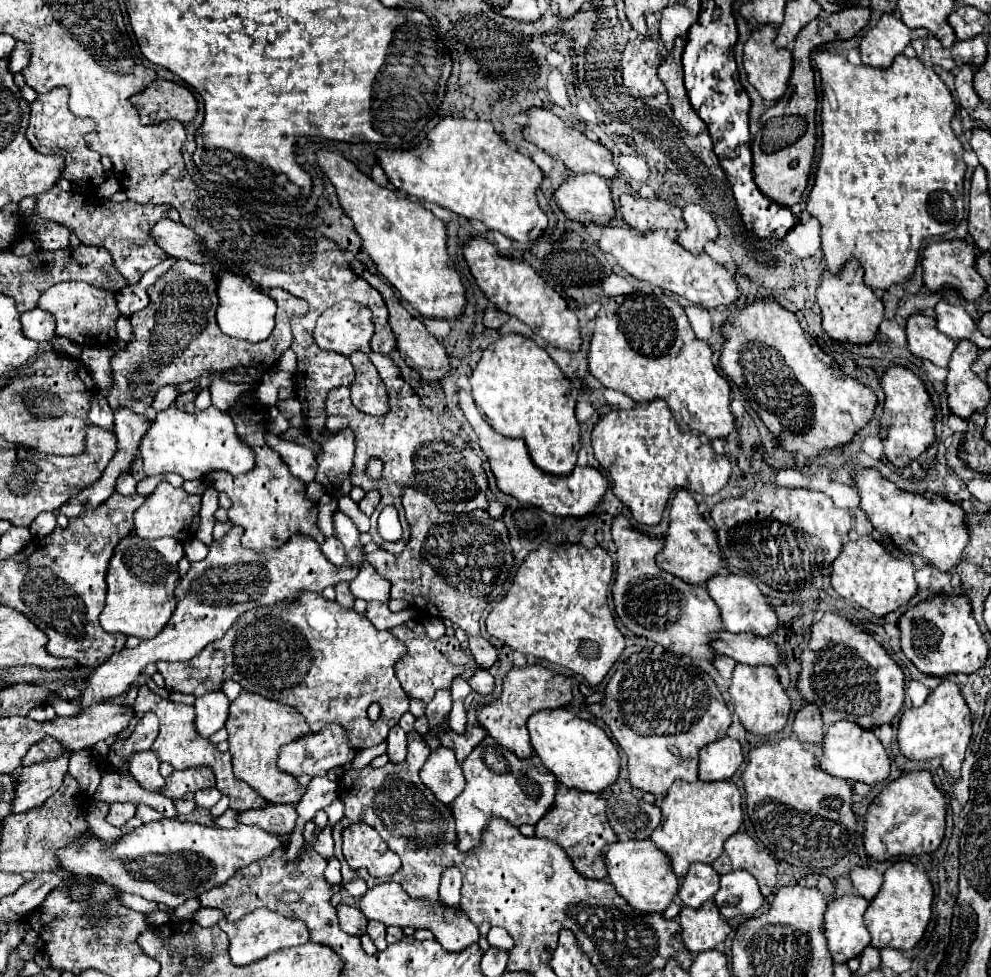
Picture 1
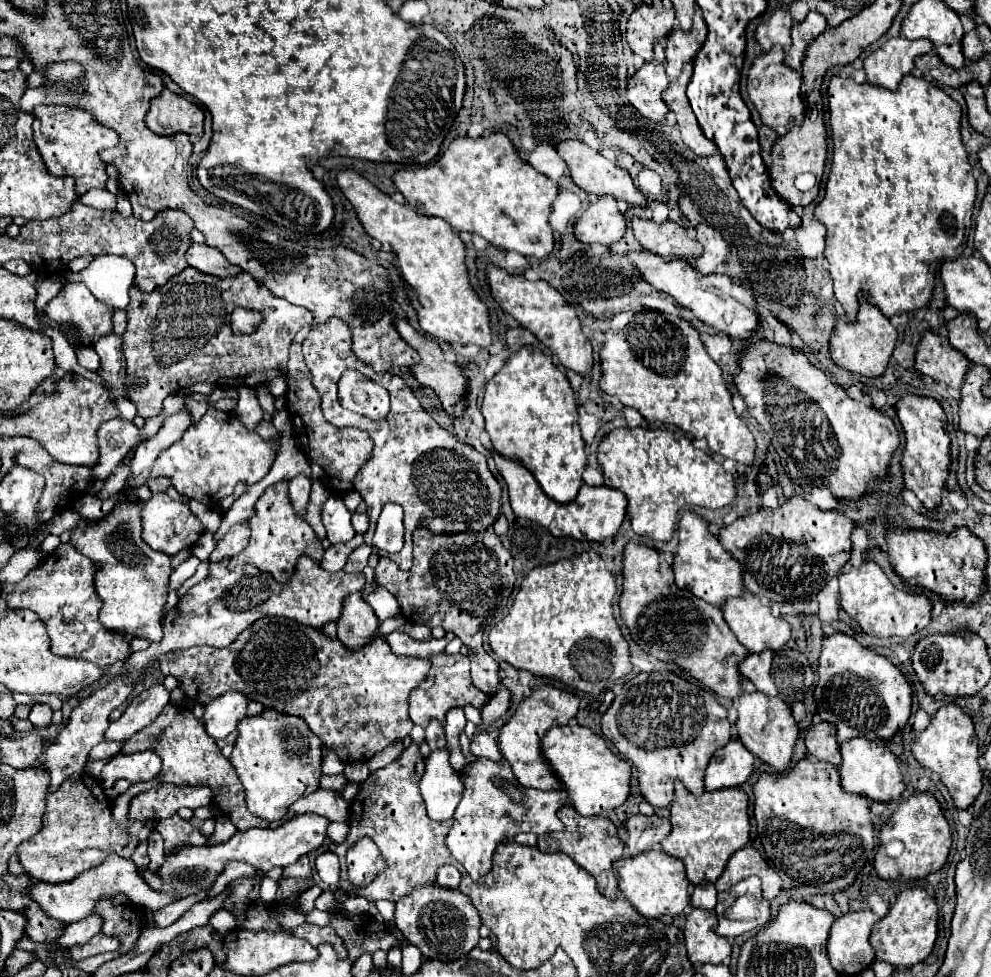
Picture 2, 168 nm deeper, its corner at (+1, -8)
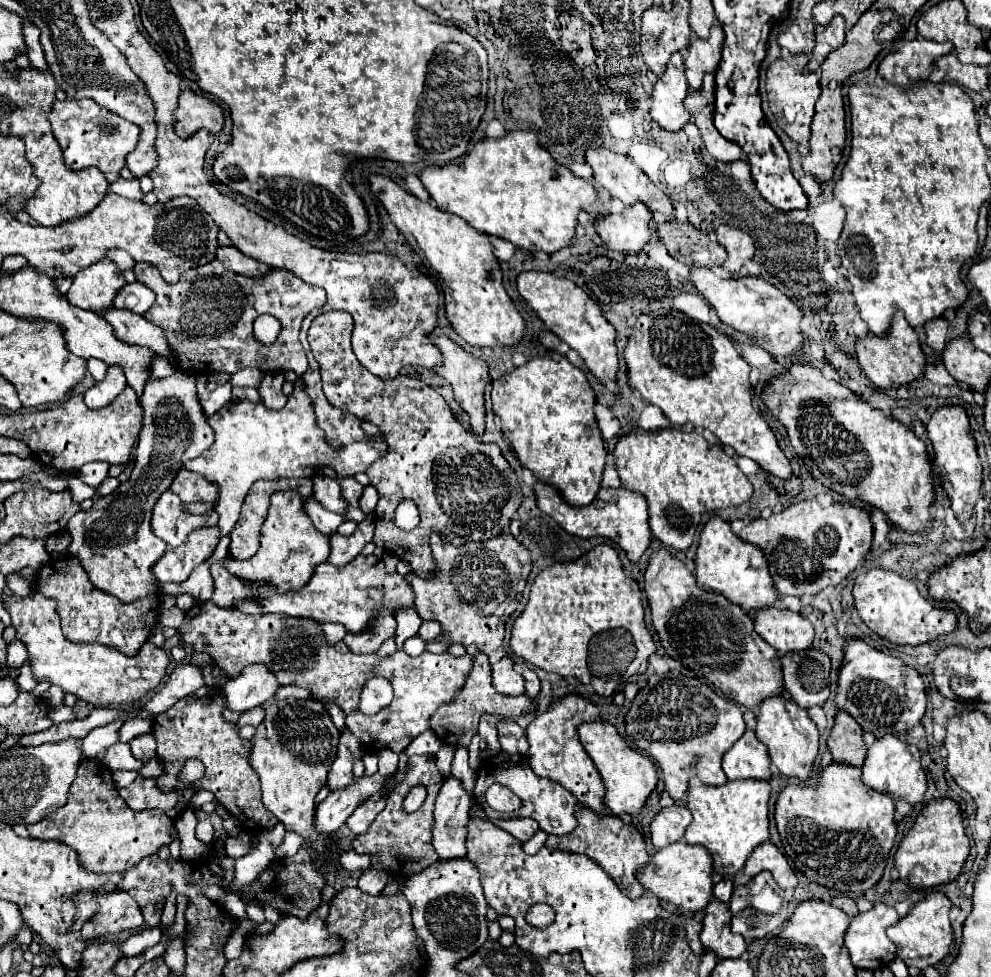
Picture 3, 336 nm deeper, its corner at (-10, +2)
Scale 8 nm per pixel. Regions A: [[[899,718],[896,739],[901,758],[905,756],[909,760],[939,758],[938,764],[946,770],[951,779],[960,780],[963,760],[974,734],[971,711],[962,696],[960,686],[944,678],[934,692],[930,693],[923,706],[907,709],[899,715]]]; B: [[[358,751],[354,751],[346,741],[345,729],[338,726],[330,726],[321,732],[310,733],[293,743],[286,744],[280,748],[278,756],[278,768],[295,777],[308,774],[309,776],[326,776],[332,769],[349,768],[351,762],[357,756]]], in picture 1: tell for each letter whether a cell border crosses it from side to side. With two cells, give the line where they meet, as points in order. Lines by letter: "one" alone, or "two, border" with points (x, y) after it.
A: one
B: one

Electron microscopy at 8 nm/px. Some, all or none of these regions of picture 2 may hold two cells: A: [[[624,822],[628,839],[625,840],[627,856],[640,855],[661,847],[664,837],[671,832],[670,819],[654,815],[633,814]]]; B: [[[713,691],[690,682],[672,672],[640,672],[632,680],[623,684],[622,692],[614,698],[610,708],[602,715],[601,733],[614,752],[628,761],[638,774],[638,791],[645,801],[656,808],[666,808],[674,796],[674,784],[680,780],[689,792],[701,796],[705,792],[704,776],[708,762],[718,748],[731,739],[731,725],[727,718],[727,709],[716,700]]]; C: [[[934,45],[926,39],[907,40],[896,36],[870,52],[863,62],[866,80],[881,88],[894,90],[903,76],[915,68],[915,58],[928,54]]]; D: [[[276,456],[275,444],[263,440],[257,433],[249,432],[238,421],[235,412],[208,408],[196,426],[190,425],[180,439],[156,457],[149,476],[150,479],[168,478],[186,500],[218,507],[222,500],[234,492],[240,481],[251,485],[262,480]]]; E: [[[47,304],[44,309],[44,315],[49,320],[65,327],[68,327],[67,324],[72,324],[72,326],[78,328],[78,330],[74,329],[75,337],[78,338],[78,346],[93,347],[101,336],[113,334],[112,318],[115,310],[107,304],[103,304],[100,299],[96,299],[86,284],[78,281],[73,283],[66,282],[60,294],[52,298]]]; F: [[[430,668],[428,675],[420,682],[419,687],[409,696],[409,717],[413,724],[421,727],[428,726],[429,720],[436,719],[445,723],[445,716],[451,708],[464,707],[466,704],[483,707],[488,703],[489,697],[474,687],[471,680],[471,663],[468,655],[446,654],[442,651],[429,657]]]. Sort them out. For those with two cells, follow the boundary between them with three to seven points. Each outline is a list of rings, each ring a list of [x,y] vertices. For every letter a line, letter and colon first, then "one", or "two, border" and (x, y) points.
A: one
B: one
C: one
D: one
E: one
F: one

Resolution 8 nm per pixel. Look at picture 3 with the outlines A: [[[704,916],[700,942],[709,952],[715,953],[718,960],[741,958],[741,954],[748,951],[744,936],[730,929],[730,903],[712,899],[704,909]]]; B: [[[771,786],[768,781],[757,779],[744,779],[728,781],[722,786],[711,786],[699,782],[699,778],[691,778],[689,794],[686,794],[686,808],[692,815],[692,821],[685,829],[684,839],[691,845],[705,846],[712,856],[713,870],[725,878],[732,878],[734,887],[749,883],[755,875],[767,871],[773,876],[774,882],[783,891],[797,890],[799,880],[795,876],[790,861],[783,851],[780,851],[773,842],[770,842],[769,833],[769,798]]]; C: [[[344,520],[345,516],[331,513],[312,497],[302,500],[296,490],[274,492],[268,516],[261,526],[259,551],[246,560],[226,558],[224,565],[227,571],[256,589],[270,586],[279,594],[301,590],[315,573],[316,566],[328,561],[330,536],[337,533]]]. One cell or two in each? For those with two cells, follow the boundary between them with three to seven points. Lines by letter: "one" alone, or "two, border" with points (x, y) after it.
A: one
B: two, border (768, 841), (760, 844), (750, 854), (745, 864), (733, 878)
C: two, border (304, 501), (303, 509), (306, 515), (321, 532), (329, 537)

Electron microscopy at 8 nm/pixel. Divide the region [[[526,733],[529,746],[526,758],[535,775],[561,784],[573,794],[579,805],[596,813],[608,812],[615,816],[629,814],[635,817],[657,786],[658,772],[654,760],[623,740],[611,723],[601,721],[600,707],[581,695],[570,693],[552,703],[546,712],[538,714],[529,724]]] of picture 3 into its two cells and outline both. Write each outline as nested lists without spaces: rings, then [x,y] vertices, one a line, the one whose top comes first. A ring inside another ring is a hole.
[[[570,693],[561,697],[546,712],[538,714],[526,729],[529,746],[526,758],[536,776],[561,784],[573,794],[579,805],[596,813],[606,813],[603,779],[591,757],[588,757],[578,733],[581,724],[595,721],[600,721],[600,707],[581,695]]]
[[[604,721],[583,723],[578,728],[581,744],[599,770],[604,785],[604,807],[615,816],[636,816],[657,786],[657,765],[651,757],[636,750],[634,745],[619,736],[615,726]]]

